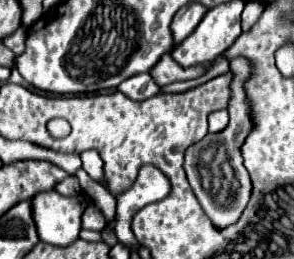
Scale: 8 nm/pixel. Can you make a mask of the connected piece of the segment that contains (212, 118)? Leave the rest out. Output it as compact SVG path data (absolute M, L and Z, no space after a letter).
M215 111L209 115L209 133L219 133L221 129L225 129L229 123L229 115L227 111Z

